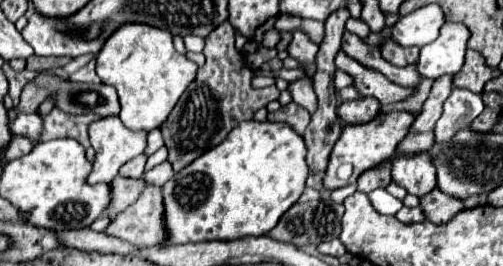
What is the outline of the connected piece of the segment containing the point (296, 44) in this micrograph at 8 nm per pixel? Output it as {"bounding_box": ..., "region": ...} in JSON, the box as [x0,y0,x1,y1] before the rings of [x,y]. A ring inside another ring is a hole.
{"bounding_box":[287,30,319,66],"region":[[[295,30],[293,32],[293,40],[291,40],[291,44],[289,44],[287,50],[289,50],[289,56],[295,58],[297,62],[301,62],[303,66],[313,66],[319,46],[313,44],[303,32]]]}

